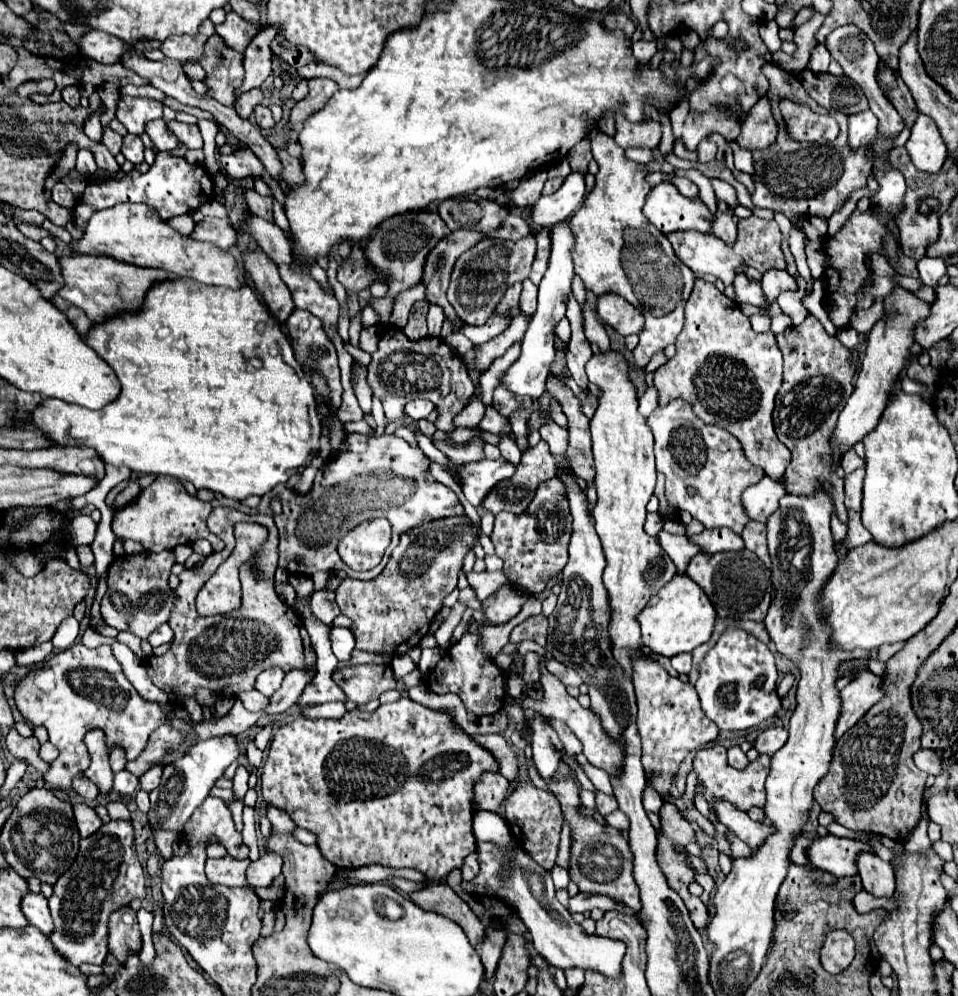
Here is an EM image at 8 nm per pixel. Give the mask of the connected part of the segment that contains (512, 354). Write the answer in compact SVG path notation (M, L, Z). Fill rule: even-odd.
M514 343L502 357L496 357L492 361L492 365L482 373L480 385L482 385L482 401L484 401L484 405L492 403L492 391L494 391L494 387L498 387L502 383L502 375L518 359L518 353L520 353L520 345Z

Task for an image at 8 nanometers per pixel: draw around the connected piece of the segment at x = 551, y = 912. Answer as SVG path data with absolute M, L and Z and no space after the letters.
M477 842L476 853L480 861L480 875L472 881L462 881L462 889L466 893L486 893L494 895L502 901L506 901L514 911L522 917L524 925L528 927L528 933L532 937L534 949L546 959L548 965L558 967L562 971L580 967L584 971L596 971L604 977L620 977L622 975L622 959L626 953L626 943L616 941L610 937L600 937L596 933L588 935L580 923L572 919L572 915L556 901L554 897L554 885L550 871L542 869L534 859L526 857L518 849L518 861L514 861L514 877L510 881L500 881L502 865L506 865L506 859L502 857L502 851L490 842Z

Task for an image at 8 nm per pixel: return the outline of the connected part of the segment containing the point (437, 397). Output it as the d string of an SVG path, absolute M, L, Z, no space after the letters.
M388 327L384 329L378 349L372 353L372 361L368 365L368 377L366 377L374 397L378 397L384 405L384 413L388 419L404 419L404 405L416 397L416 399L430 399L430 401L452 401L454 397L454 407L466 405L466 399L460 397L470 397L474 387L470 385L466 367L460 359L458 353L448 349L442 339L420 339L420 341L410 341L402 329Z

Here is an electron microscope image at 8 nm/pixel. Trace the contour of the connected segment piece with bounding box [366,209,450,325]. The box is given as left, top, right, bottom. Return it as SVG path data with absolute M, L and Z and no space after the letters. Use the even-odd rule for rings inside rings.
M424 209L422 213L390 217L390 221L386 221L386 225L380 225L378 233L374 233L374 237L370 237L370 241L366 245L366 259L378 273L382 273L386 277L384 285L388 287L386 297L380 297L380 299L370 297L368 299L368 305L380 317L380 325L390 323L390 315L392 315L396 295L406 291L406 289L412 289L420 283L422 261L426 259L426 253L430 253L430 249L446 233L450 233L450 229L446 229L446 223L442 221L442 217L438 213L434 213L434 209Z

